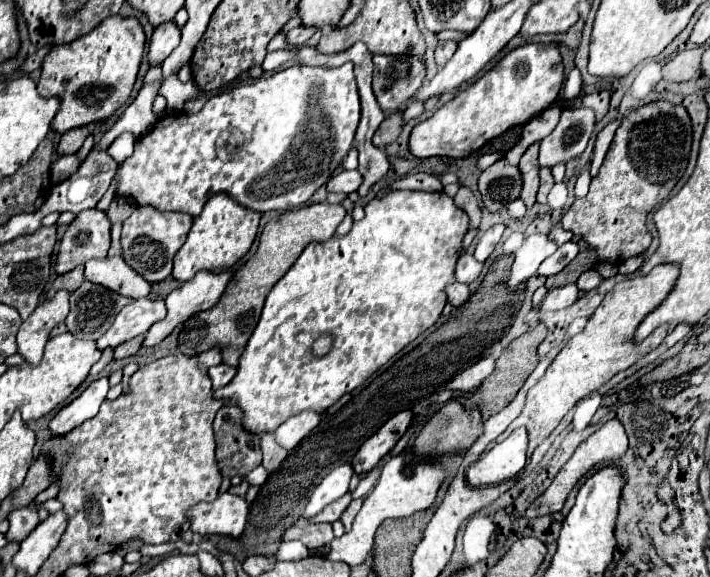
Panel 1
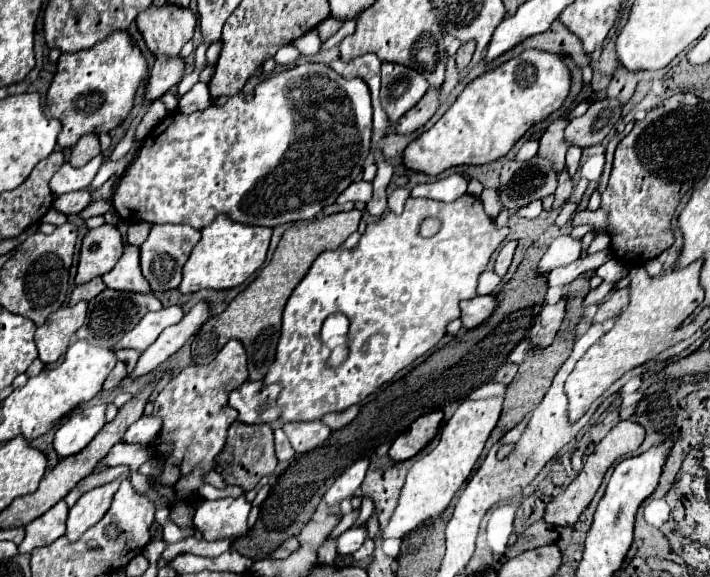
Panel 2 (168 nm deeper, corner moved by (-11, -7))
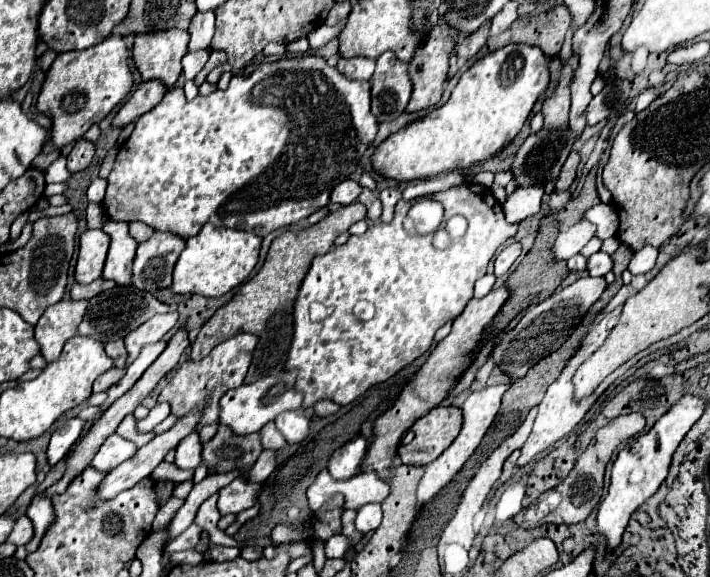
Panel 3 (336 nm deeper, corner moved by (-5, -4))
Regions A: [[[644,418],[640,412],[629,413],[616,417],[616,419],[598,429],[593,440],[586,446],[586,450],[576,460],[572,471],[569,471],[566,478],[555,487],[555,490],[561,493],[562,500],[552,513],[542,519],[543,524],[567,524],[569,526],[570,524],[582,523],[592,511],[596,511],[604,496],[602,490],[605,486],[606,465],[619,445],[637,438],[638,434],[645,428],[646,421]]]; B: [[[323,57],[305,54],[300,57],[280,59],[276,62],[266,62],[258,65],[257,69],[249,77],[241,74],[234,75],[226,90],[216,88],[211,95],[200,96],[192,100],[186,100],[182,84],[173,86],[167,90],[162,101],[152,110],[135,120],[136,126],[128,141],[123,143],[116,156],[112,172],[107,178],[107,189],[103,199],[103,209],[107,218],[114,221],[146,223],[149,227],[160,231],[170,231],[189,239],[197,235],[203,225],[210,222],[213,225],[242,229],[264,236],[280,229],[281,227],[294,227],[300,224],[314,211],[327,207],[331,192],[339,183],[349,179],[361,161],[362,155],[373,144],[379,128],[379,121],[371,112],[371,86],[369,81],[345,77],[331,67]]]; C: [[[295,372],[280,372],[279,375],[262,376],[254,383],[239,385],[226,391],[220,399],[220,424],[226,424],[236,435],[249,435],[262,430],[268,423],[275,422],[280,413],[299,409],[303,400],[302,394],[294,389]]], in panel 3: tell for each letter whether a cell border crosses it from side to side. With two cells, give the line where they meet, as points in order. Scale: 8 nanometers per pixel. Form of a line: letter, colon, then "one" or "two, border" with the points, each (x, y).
A: one
B: one
C: one

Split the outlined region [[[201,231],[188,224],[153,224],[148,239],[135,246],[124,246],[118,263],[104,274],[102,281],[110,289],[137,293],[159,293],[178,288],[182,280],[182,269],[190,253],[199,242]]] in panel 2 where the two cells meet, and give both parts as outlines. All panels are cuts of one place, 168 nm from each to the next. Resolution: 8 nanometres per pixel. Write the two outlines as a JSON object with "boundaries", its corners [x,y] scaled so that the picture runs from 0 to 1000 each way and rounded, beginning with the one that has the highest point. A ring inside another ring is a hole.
{"boundaries":[[[[215,388],[208,414],[197,426],[200,477],[211,490],[214,508],[251,499],[259,458],[282,412],[283,400],[275,399],[265,388]]],[[[186,423],[175,426],[166,456],[142,480],[146,494],[159,503],[214,508],[211,490],[200,477],[196,426]]]]}

